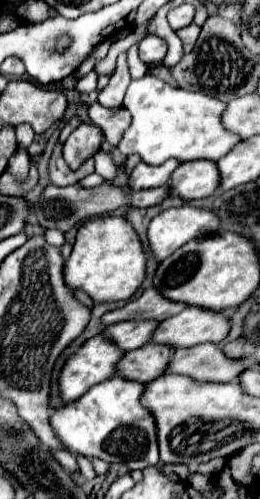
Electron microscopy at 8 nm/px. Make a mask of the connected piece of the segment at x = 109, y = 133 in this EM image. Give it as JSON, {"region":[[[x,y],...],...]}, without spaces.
{"region":[[[95,102],[89,106],[89,118],[93,124],[97,124],[103,130],[111,146],[117,146],[117,142],[121,140],[121,134],[129,128],[129,112],[125,108],[109,110]]]}

